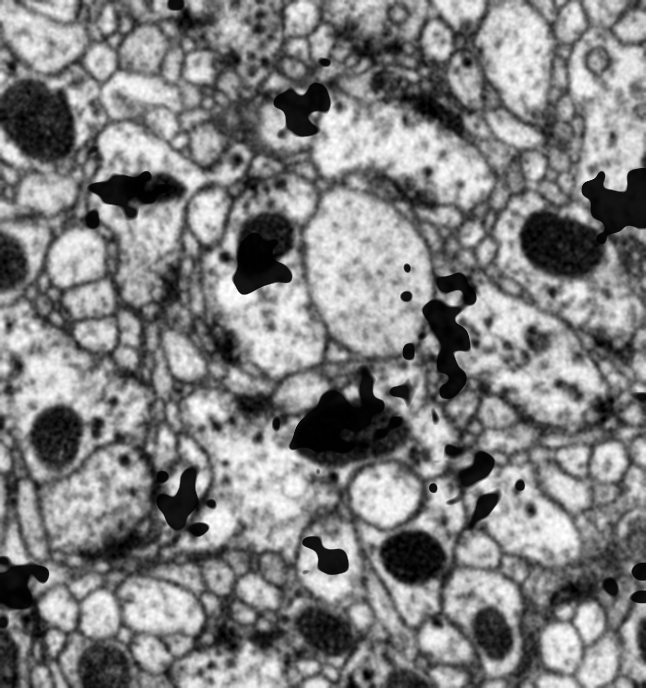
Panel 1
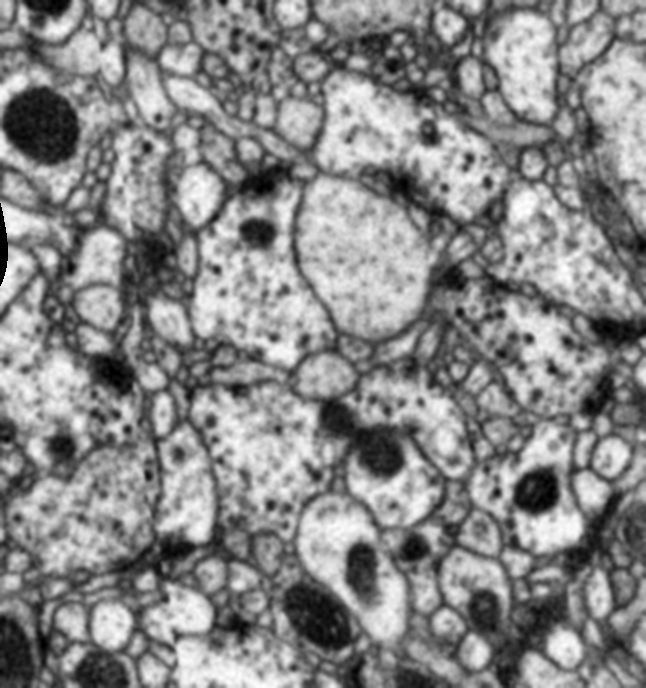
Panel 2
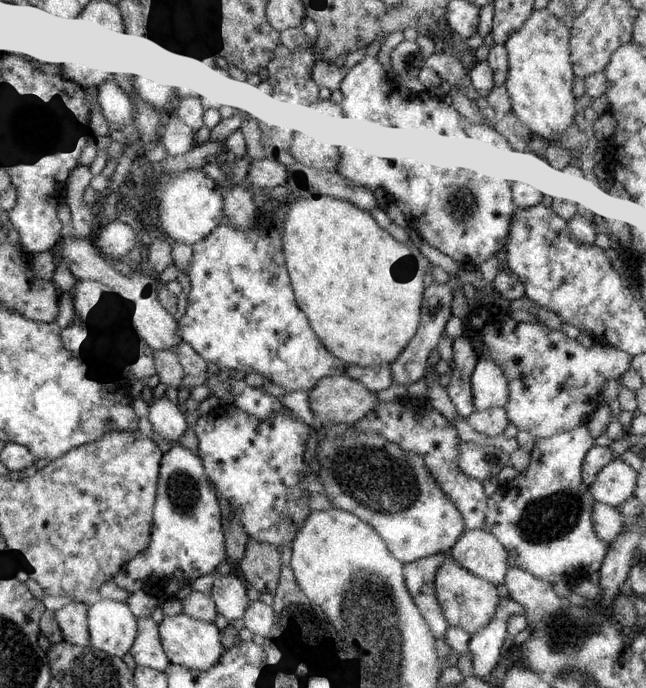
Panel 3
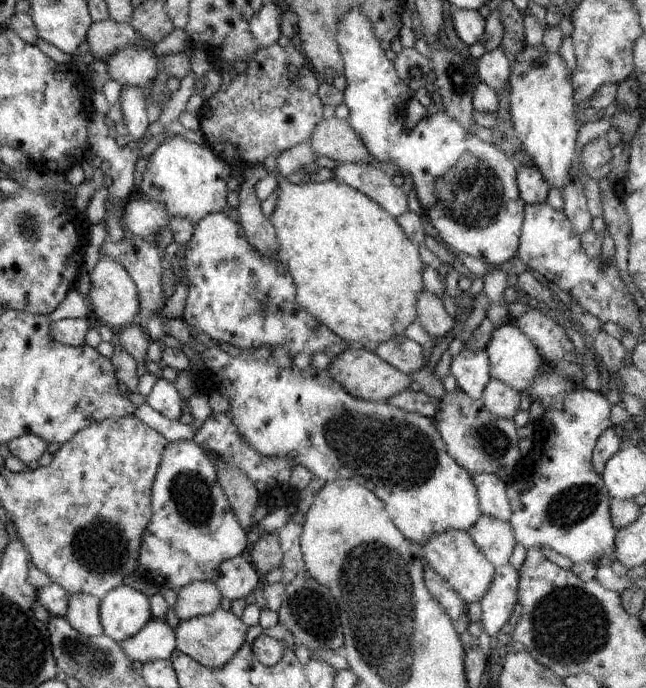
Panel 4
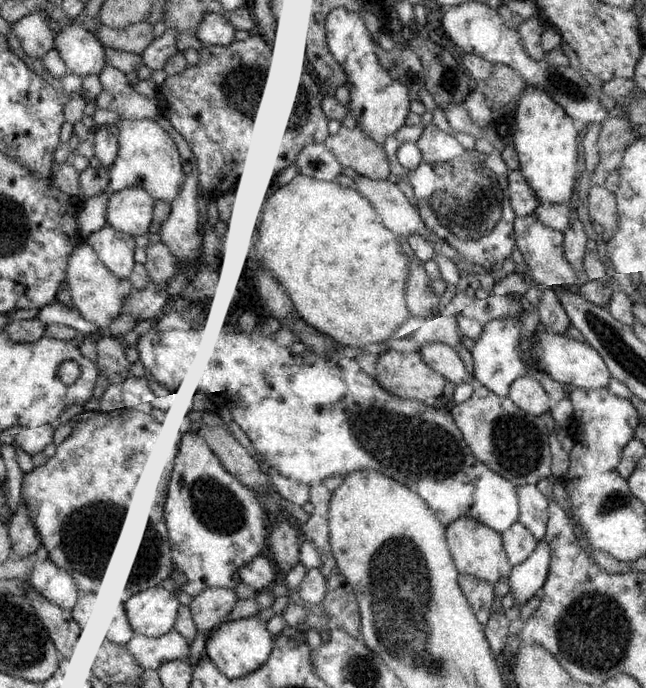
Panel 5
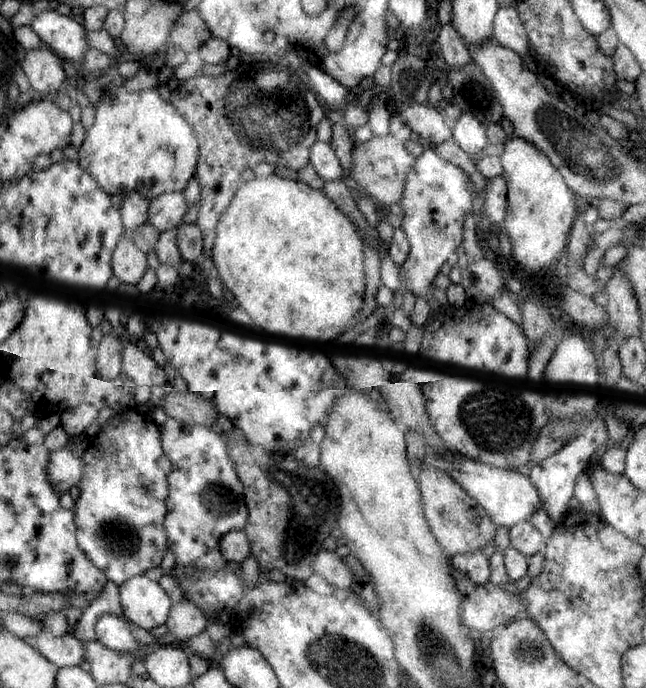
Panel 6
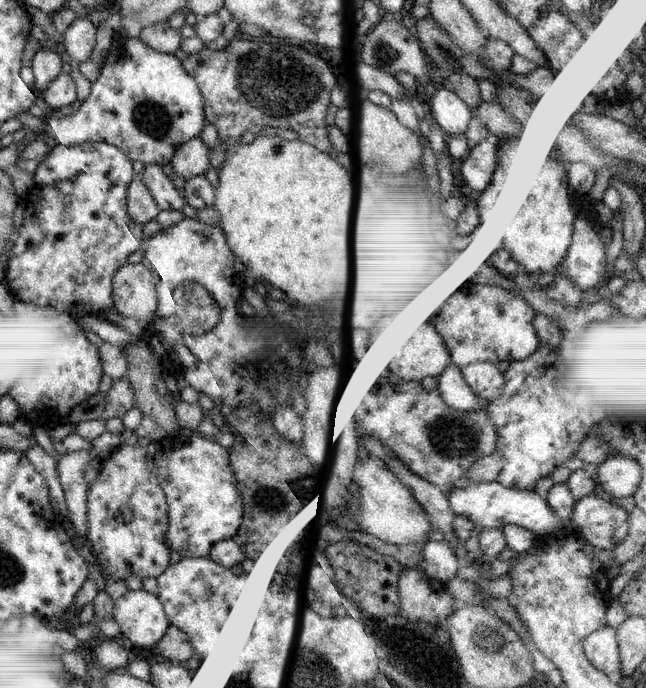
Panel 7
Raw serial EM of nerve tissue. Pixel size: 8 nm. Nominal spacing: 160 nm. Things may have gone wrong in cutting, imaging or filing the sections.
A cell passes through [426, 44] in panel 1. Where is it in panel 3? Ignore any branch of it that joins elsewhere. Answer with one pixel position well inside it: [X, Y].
[462, 17]

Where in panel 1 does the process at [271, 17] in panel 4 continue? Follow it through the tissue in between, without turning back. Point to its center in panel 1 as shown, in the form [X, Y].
[301, 16]

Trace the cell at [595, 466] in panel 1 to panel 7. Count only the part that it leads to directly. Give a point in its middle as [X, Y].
[619, 476]

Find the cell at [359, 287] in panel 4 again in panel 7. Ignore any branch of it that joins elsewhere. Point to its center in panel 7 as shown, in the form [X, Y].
[295, 219]

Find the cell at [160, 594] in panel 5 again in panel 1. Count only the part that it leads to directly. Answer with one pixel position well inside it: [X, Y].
[101, 617]

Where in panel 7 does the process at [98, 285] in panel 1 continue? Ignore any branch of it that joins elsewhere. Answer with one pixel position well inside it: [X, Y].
[133, 288]

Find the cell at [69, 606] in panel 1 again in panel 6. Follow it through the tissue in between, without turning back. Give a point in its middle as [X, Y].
[111, 631]

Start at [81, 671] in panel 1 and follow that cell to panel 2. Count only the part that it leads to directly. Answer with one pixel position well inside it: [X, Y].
[106, 686]

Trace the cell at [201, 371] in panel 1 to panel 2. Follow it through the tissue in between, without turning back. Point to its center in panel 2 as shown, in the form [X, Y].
[167, 318]

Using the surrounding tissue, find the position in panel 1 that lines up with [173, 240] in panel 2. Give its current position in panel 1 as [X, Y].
[175, 250]

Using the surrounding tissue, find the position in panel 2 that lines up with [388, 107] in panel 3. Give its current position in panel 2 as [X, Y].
[382, 110]

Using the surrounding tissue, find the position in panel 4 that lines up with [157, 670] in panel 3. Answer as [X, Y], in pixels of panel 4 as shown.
[162, 656]

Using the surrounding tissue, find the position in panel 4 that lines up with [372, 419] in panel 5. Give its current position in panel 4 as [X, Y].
[345, 417]

